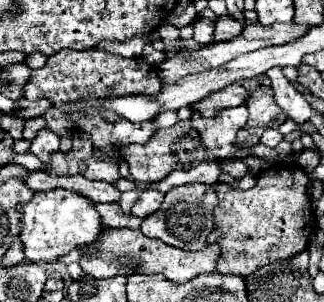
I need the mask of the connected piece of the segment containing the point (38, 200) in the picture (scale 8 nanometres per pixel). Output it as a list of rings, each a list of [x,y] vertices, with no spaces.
[[[50,189],[34,193],[32,201],[18,205],[22,213],[22,231],[20,241],[24,247],[24,255],[30,263],[60,263],[60,257],[80,245],[94,243],[98,233],[102,231],[100,215],[94,207],[94,201],[82,193],[68,191],[68,189]]]

